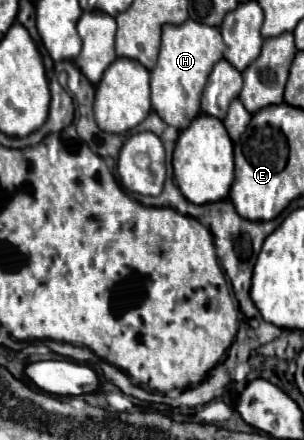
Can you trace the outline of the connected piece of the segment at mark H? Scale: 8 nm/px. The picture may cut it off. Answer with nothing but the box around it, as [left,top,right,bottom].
[150,19,226,131]

